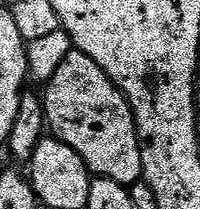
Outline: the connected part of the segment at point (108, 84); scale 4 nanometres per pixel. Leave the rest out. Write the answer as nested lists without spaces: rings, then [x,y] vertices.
[[[72,49],[43,87],[44,116],[51,133],[61,138],[87,164],[93,175],[131,187],[144,173],[136,121],[124,93],[81,50]]]

